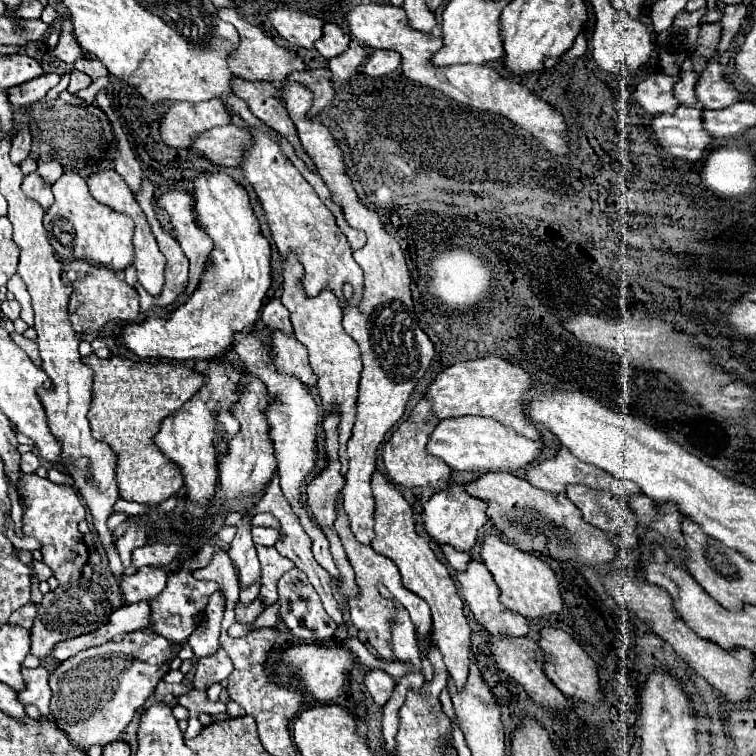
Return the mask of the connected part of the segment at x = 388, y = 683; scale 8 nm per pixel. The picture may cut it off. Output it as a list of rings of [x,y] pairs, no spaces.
[[[378,668],[368,670],[366,672],[366,688],[372,694],[372,698],[376,700],[376,704],[382,706],[390,698],[390,692],[394,690],[394,678]]]

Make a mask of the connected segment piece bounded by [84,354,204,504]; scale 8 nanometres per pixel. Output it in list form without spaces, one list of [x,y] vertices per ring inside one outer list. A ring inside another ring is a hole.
[[[90,354],[84,358],[84,364],[94,370],[94,396],[88,412],[92,436],[114,448],[118,456],[116,480],[120,498],[138,504],[160,504],[176,496],[184,486],[182,472],[156,448],[154,434],[166,416],[204,386],[204,376],[182,364],[132,362],[118,356],[100,360],[96,354]]]

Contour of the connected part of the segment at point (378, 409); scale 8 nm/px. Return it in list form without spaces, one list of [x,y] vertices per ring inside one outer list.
[[[290,84],[286,88],[286,94],[280,90],[282,100],[286,104],[286,110],[290,118],[294,120],[298,128],[298,136],[302,140],[302,146],[314,160],[318,174],[324,178],[324,182],[330,186],[334,200],[342,206],[344,216],[348,224],[356,230],[364,230],[368,242],[364,248],[354,252],[354,260],[364,272],[364,296],[358,306],[348,306],[344,312],[344,330],[352,340],[360,346],[362,352],[362,378],[360,378],[360,396],[358,396],[358,414],[356,424],[352,430],[352,438],[348,442],[348,458],[350,458],[350,470],[346,476],[346,486],[342,490],[344,494],[344,510],[350,516],[350,528],[354,536],[362,544],[370,544],[374,538],[374,498],[370,488],[370,476],[376,470],[376,452],[378,446],[384,442],[386,432],[402,418],[406,402],[414,390],[414,386],[422,380],[426,374],[432,356],[434,346],[430,338],[420,330],[412,296],[410,296],[410,274],[406,268],[404,254],[394,238],[384,232],[382,222],[376,212],[368,210],[354,192],[352,180],[344,170],[342,152],[336,146],[330,130],[314,120],[306,118],[306,112],[310,110],[312,96],[302,88],[302,84]]]

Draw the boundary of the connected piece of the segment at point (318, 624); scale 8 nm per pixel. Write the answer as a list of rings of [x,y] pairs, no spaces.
[[[292,568],[290,572],[286,572],[278,582],[278,594],[280,594],[280,598],[278,598],[278,602],[280,602],[280,618],[290,628],[290,632],[294,636],[310,640],[310,642],[326,642],[326,640],[330,640],[334,636],[338,624],[322,608],[318,592],[306,580],[306,574],[302,570]]]

